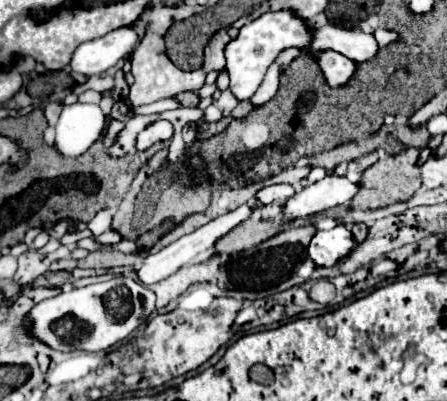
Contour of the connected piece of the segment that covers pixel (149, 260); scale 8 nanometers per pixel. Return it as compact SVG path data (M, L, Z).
M243 204L241 208L237 208L237 210L233 210L233 212L227 212L227 214L219 216L219 218L207 222L205 226L197 228L195 232L191 232L191 234L187 234L187 236L183 236L183 238L171 242L169 246L165 246L165 248L159 250L157 254L149 254L149 256L145 256L143 264L141 264L139 270L137 270L137 280L139 280L141 284L149 286L149 284L155 284L155 282L159 282L159 280L163 280L163 278L175 274L179 268L183 268L185 264L189 264L199 252L211 248L211 246L217 242L217 238L225 236L231 228L235 228L237 224L241 224L241 222L243 222L245 218L249 218L249 216L251 216L251 204Z

